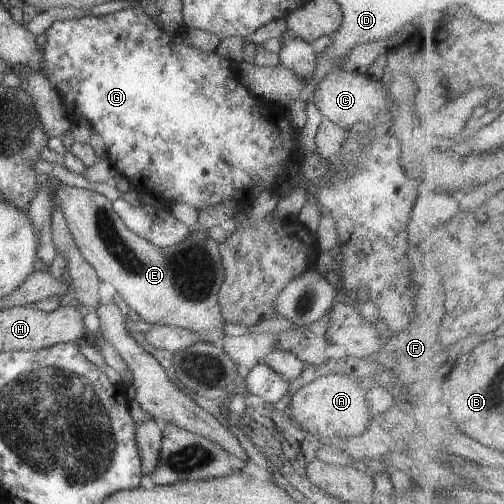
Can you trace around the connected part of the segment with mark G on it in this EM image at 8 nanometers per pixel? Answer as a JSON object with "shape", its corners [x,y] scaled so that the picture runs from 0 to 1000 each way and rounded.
{"shape":[[[288,6],[266,8],[264,14],[246,16],[226,28],[210,28],[210,32],[175,30],[161,38],[111,40],[89,62],[95,77],[83,95],[87,127],[91,127],[87,131],[89,155],[97,155],[99,167],[115,179],[143,242],[151,238],[179,242],[183,260],[194,262],[210,286],[214,317],[234,343],[254,353],[268,375],[306,385],[306,391],[317,393],[335,411],[349,403],[365,403],[379,405],[399,419],[444,399],[474,403],[484,397],[484,413],[492,413],[518,381],[544,377],[550,353],[565,341],[565,333],[571,335],[577,329],[579,304],[593,290],[595,256],[579,250],[565,212],[524,202],[480,167],[474,157],[474,125],[429,109],[427,101],[401,103],[381,93],[365,81],[363,71],[349,67],[349,60],[333,63],[321,60],[310,36],[300,36],[290,28]]]}

